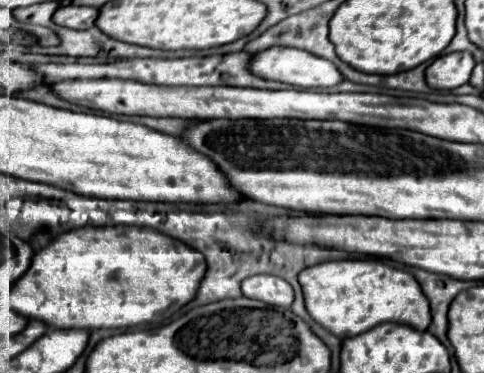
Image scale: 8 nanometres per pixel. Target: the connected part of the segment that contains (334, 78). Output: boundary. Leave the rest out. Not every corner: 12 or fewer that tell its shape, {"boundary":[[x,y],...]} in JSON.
{"boundary":[[305,50],[255,54],[261,78],[295,88],[331,88],[345,80],[333,62]]}

